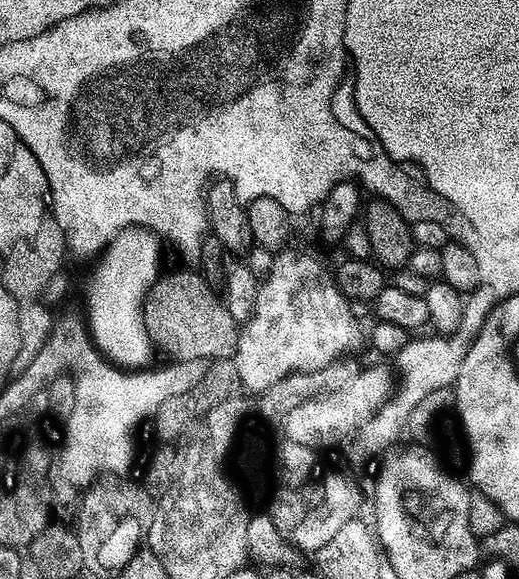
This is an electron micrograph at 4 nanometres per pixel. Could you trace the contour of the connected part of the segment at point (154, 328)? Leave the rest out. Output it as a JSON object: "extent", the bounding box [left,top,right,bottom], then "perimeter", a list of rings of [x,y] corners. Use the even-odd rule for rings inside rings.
{"extent":[141,268,239,362],"perimeter":[[[181,268],[178,272],[169,272],[166,274],[158,275],[156,281],[154,281],[153,285],[148,288],[145,294],[145,299],[141,305],[141,320],[145,323],[145,332],[149,335],[150,345],[154,349],[157,348],[161,352],[166,352],[169,356],[178,356],[178,361],[181,362],[189,362],[185,360],[205,360],[204,362],[212,362],[214,360],[228,360],[234,356],[237,352],[237,337],[239,335],[239,326],[235,322],[235,318],[231,318],[231,314],[229,313],[229,307],[225,304],[224,299],[219,295],[218,289],[211,285],[204,279],[202,273],[200,271],[194,270],[194,272],[188,272],[187,269]]]}

